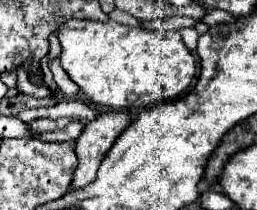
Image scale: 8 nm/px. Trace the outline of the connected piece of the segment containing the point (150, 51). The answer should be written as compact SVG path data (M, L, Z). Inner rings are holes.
M70 19L58 29L62 53L60 63L70 79L88 95L92 103L114 107L114 109L146 109L166 99L180 97L192 83L196 73L196 59L186 49L178 31L148 31L116 21L88 21L88 19Z

